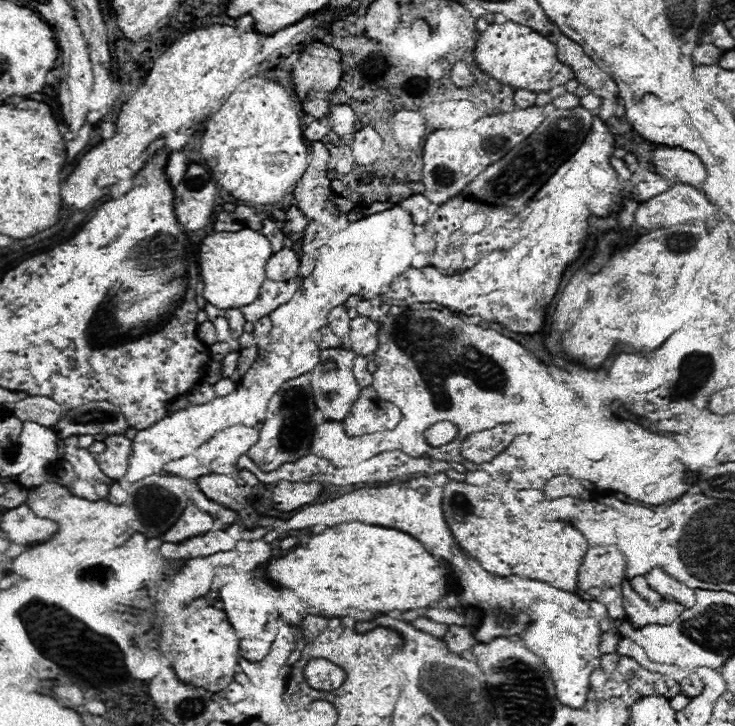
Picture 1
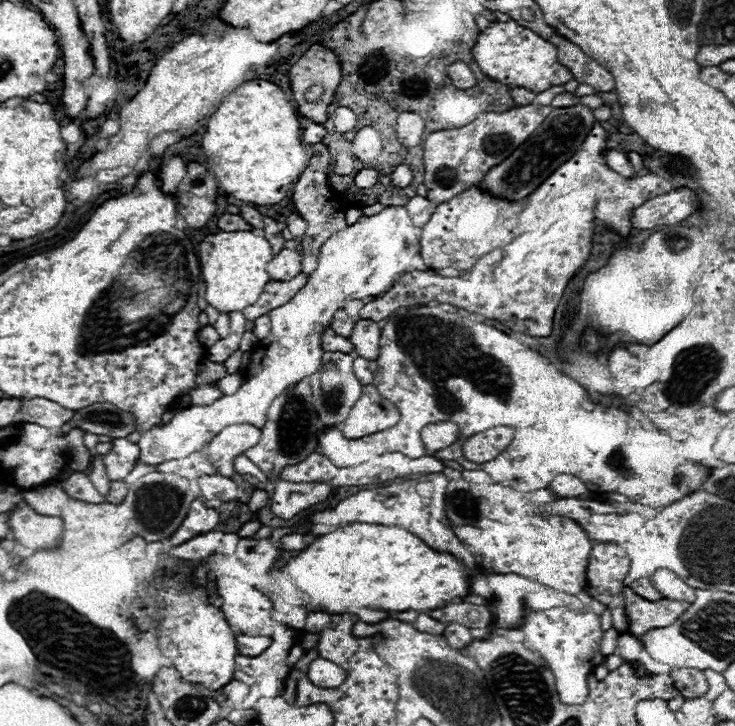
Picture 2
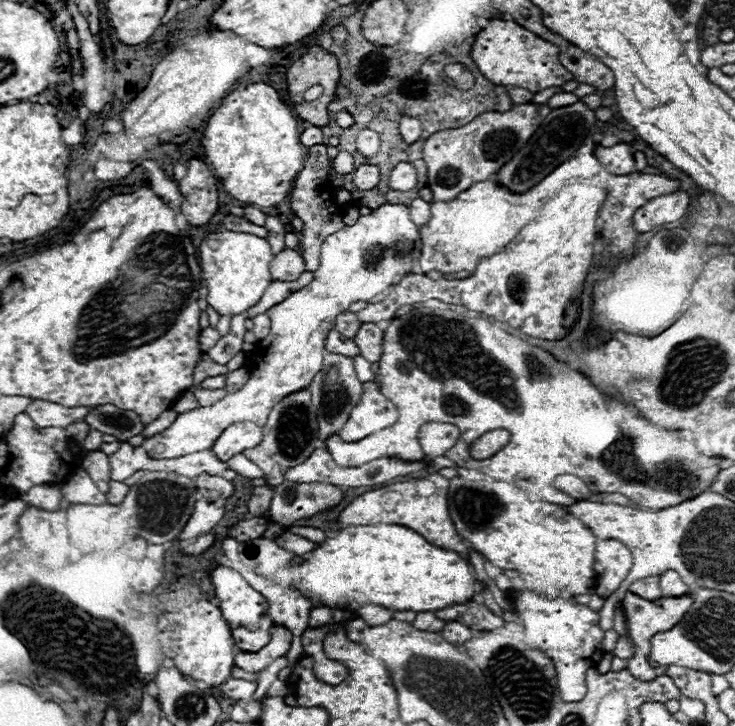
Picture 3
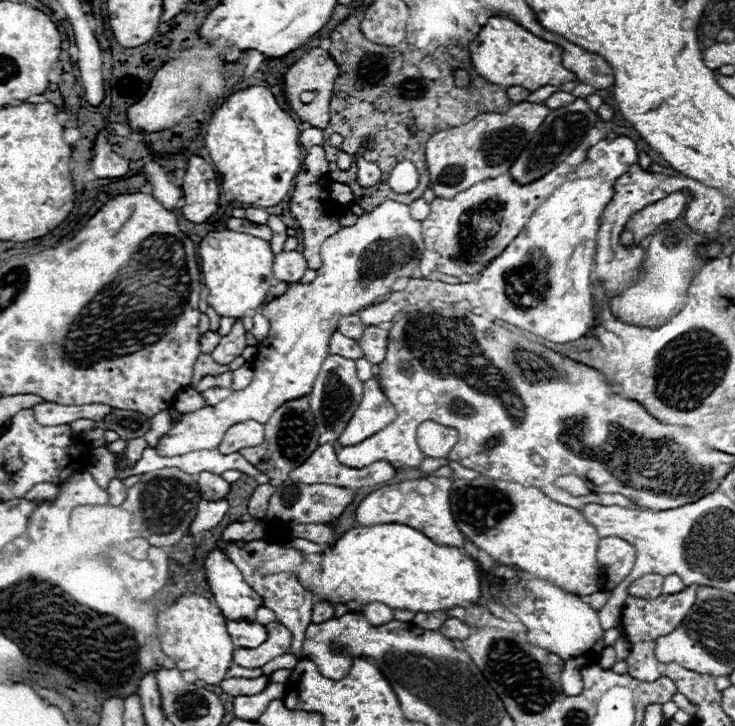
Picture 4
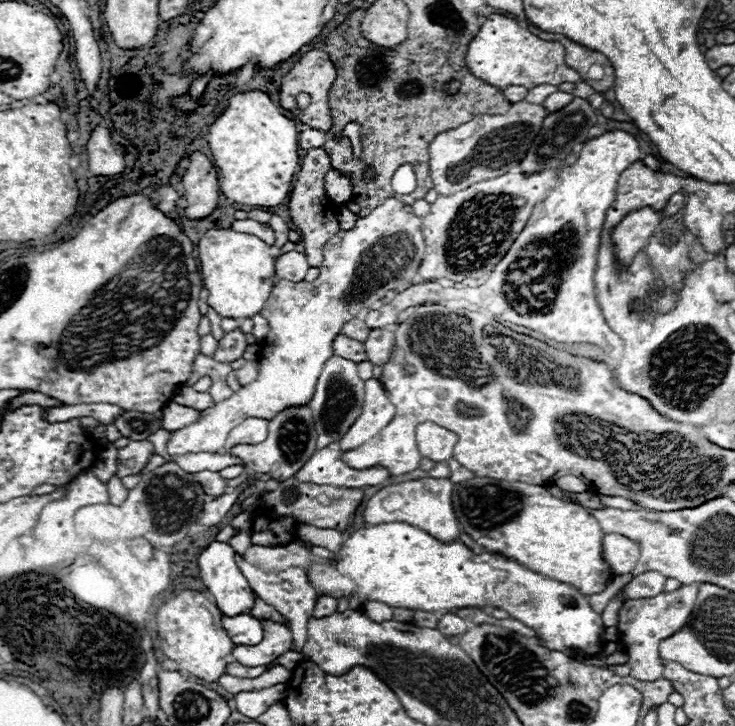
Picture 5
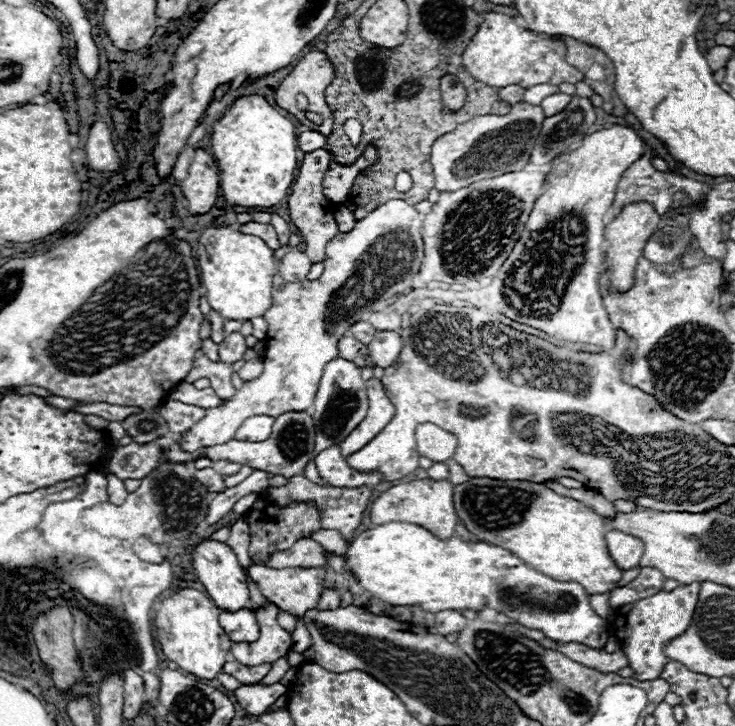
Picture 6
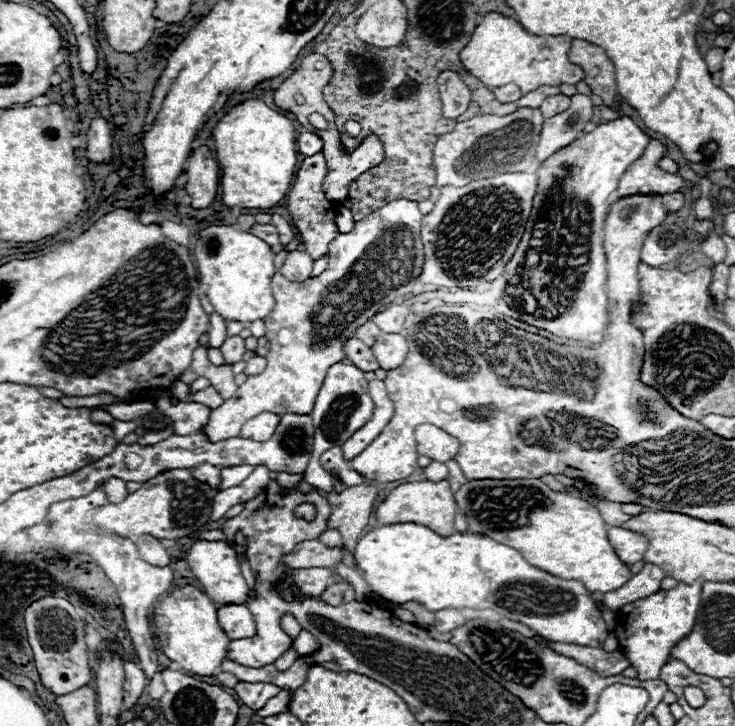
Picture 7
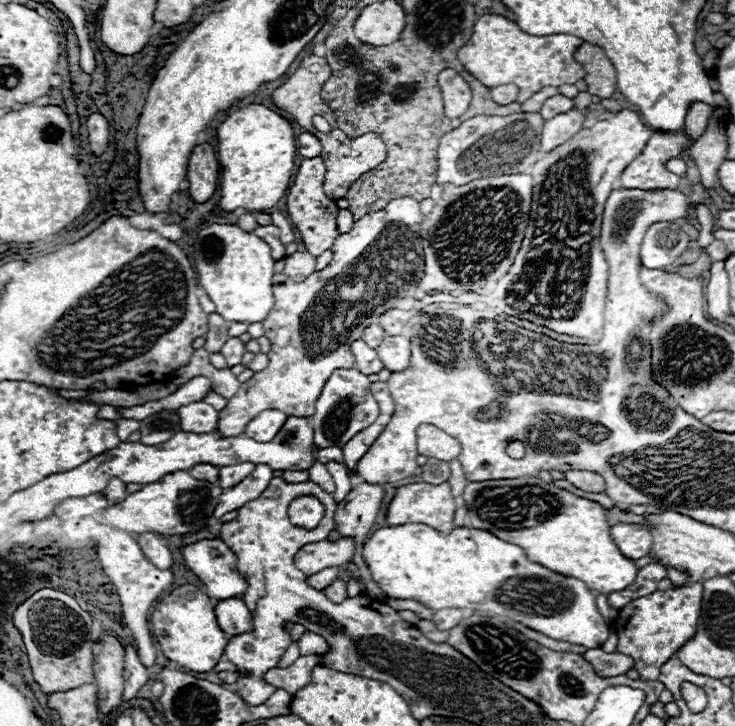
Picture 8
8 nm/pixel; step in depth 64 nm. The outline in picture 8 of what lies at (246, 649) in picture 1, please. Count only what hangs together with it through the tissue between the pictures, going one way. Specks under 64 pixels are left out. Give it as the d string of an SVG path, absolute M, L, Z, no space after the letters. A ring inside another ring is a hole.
M242 598L218 600L214 608L216 608L218 624L228 636L236 636L236 634L248 632L252 628L252 618L250 618L250 612Z

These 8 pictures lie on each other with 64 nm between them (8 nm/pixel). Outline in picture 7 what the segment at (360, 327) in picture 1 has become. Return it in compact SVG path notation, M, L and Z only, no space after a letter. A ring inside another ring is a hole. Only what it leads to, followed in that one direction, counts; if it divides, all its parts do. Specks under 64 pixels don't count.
M382 334L376 344L372 346L372 352L384 370L400 368L408 354L408 342L400 334Z

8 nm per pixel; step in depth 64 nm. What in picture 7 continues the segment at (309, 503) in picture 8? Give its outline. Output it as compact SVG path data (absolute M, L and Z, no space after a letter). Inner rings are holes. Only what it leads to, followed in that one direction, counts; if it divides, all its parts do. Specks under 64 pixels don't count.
M300 504L294 508L296 518L304 518L304 520L314 520L316 518L316 506L314 504Z

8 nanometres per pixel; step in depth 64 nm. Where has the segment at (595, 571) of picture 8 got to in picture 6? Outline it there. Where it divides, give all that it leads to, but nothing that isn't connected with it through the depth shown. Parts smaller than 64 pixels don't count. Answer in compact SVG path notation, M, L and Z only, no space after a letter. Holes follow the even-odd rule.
M470 478L468 482L454 486L454 508L458 518L476 538L508 548L510 552L520 556L528 566L550 578L564 582L580 582L588 594L610 592L622 580L622 570L616 566L606 546L604 536L608 528L602 516L598 516L594 510L574 498L566 498L552 492L542 482Z

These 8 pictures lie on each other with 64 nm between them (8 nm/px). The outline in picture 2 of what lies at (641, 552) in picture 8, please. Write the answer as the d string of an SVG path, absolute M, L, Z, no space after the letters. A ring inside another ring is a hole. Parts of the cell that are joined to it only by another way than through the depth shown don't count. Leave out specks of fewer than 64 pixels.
M602 542L594 544L592 556L588 562L588 584L592 586L592 598L606 604L612 612L614 628L624 634L628 632L628 618L624 608L620 608L622 600L612 598L622 592L622 580L626 578L630 568L630 558L618 544Z

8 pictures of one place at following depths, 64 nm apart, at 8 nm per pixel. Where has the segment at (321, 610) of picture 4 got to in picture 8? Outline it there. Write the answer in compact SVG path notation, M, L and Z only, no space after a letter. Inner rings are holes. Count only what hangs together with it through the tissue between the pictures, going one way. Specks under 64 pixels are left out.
M336 580L332 582L330 586L324 588L324 594L332 600L332 602L342 602L348 598L348 592L346 592L346 582L344 580Z

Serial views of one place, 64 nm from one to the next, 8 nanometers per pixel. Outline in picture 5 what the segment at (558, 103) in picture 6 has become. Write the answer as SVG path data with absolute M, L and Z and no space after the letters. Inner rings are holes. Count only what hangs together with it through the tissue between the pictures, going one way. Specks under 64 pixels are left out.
M554 92L552 96L548 96L542 104L544 104L544 108L548 110L548 114L552 114L552 112L556 112L556 110L560 110L560 108L564 108L566 104L570 104L572 102L572 94L566 94L566 92Z

